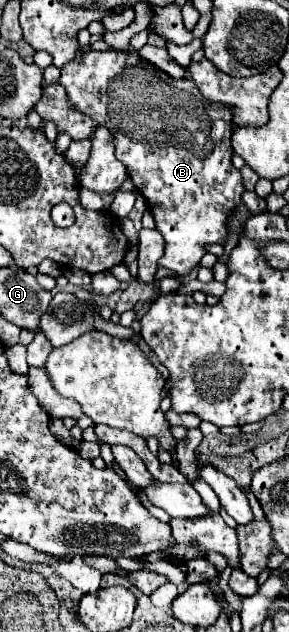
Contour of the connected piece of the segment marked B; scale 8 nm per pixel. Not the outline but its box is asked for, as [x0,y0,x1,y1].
[60,50,246,276]

